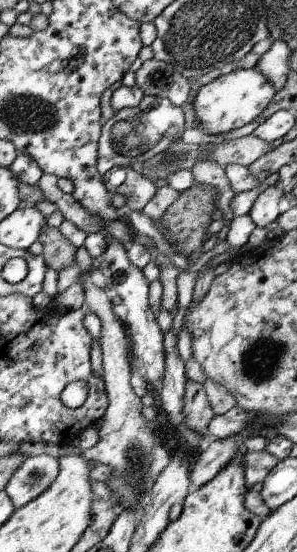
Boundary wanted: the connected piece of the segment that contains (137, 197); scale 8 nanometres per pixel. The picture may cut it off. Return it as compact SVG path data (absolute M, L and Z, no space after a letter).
M125 167L126 178L120 186L107 185L109 193L122 194L129 202L127 210L142 210L142 208L155 196L157 186L153 181L146 179L137 171L133 171L131 167Z

